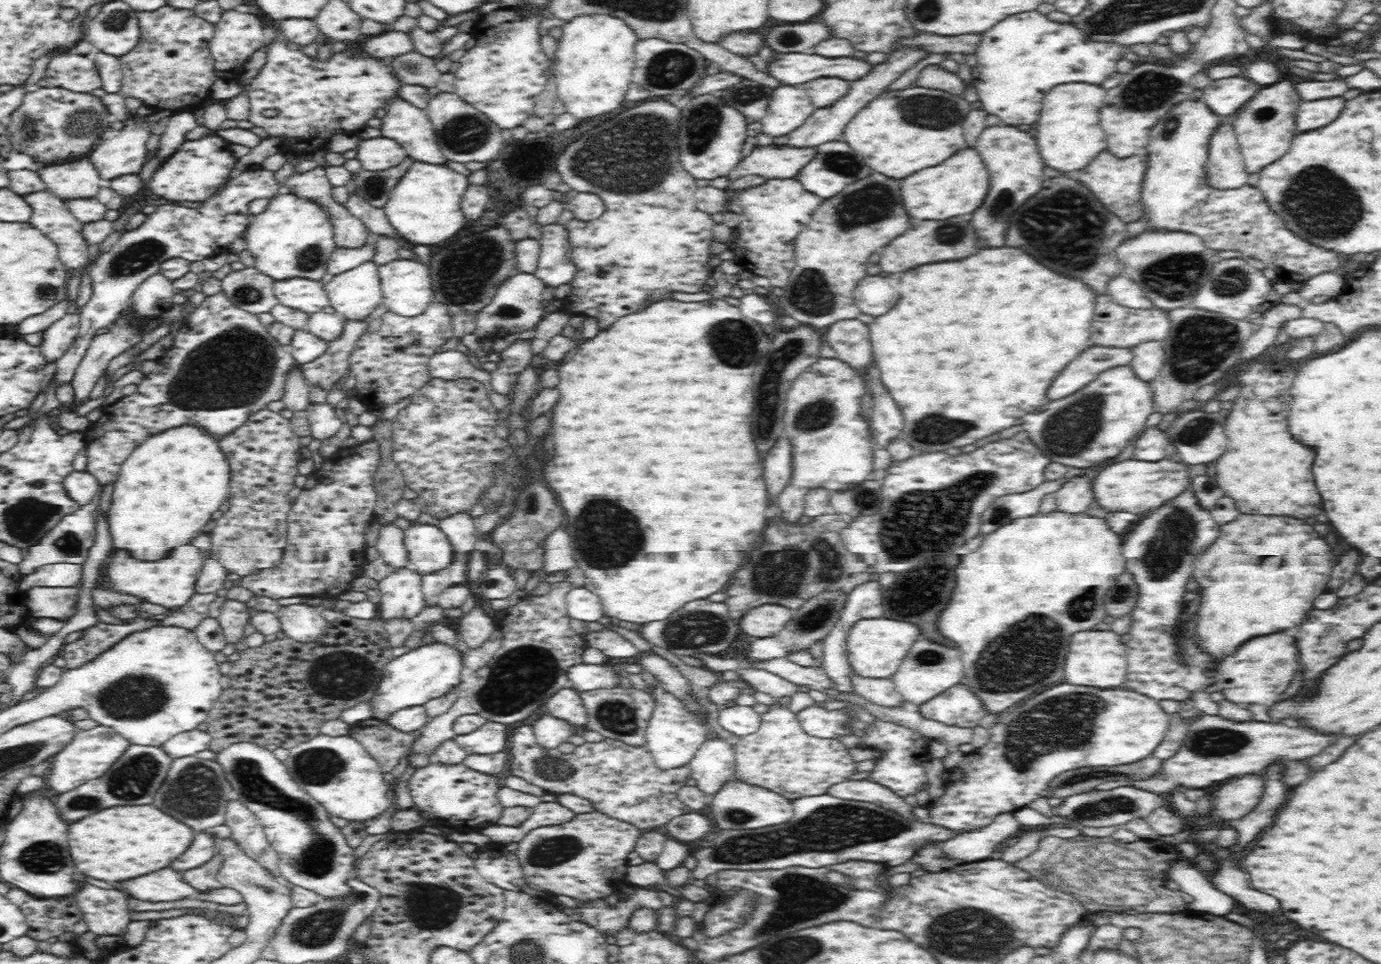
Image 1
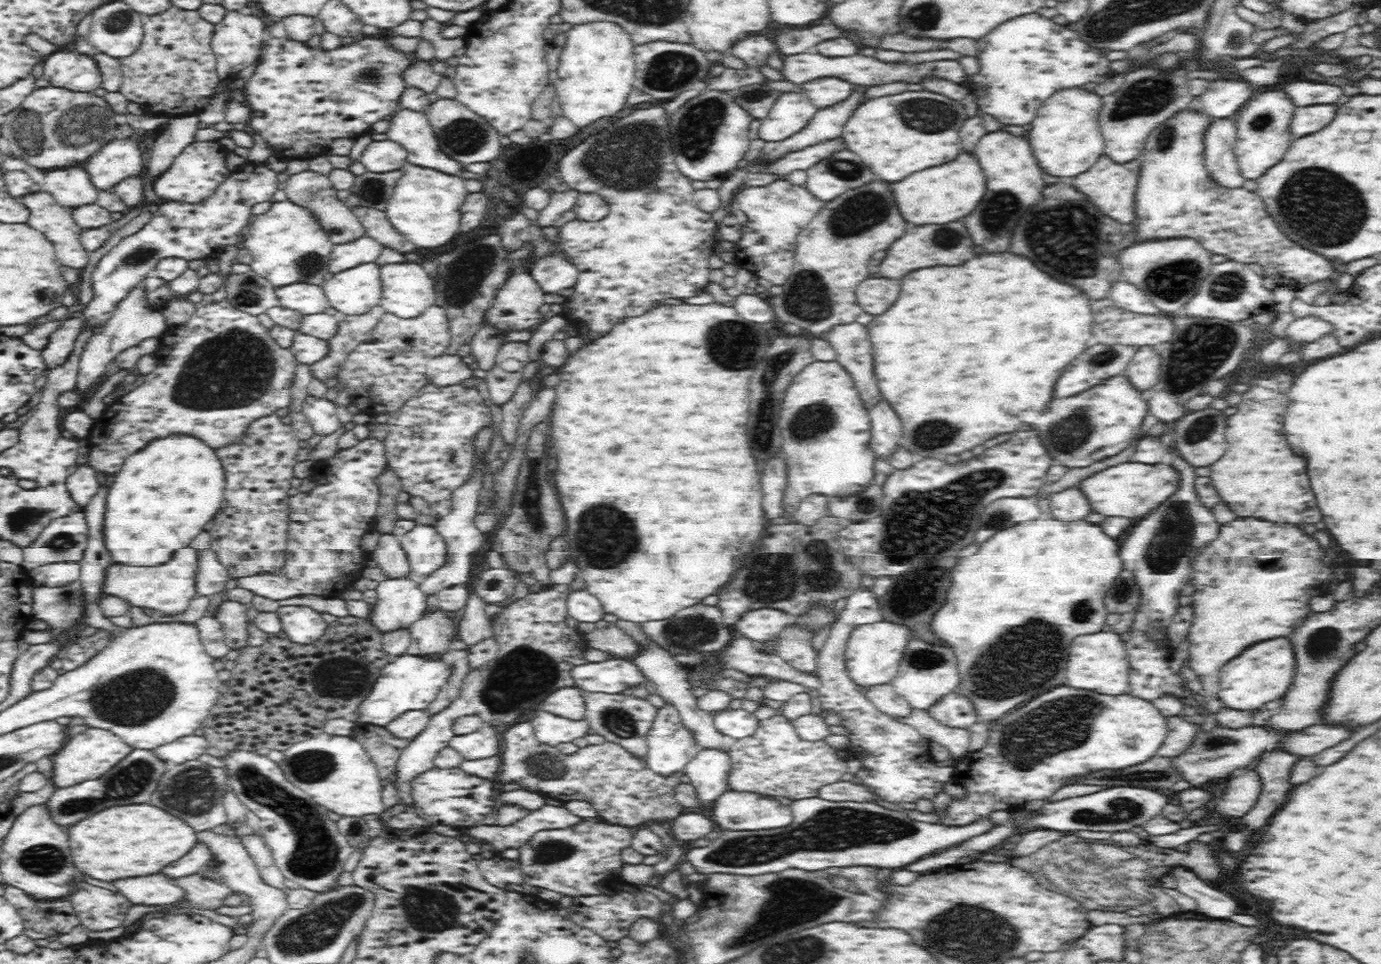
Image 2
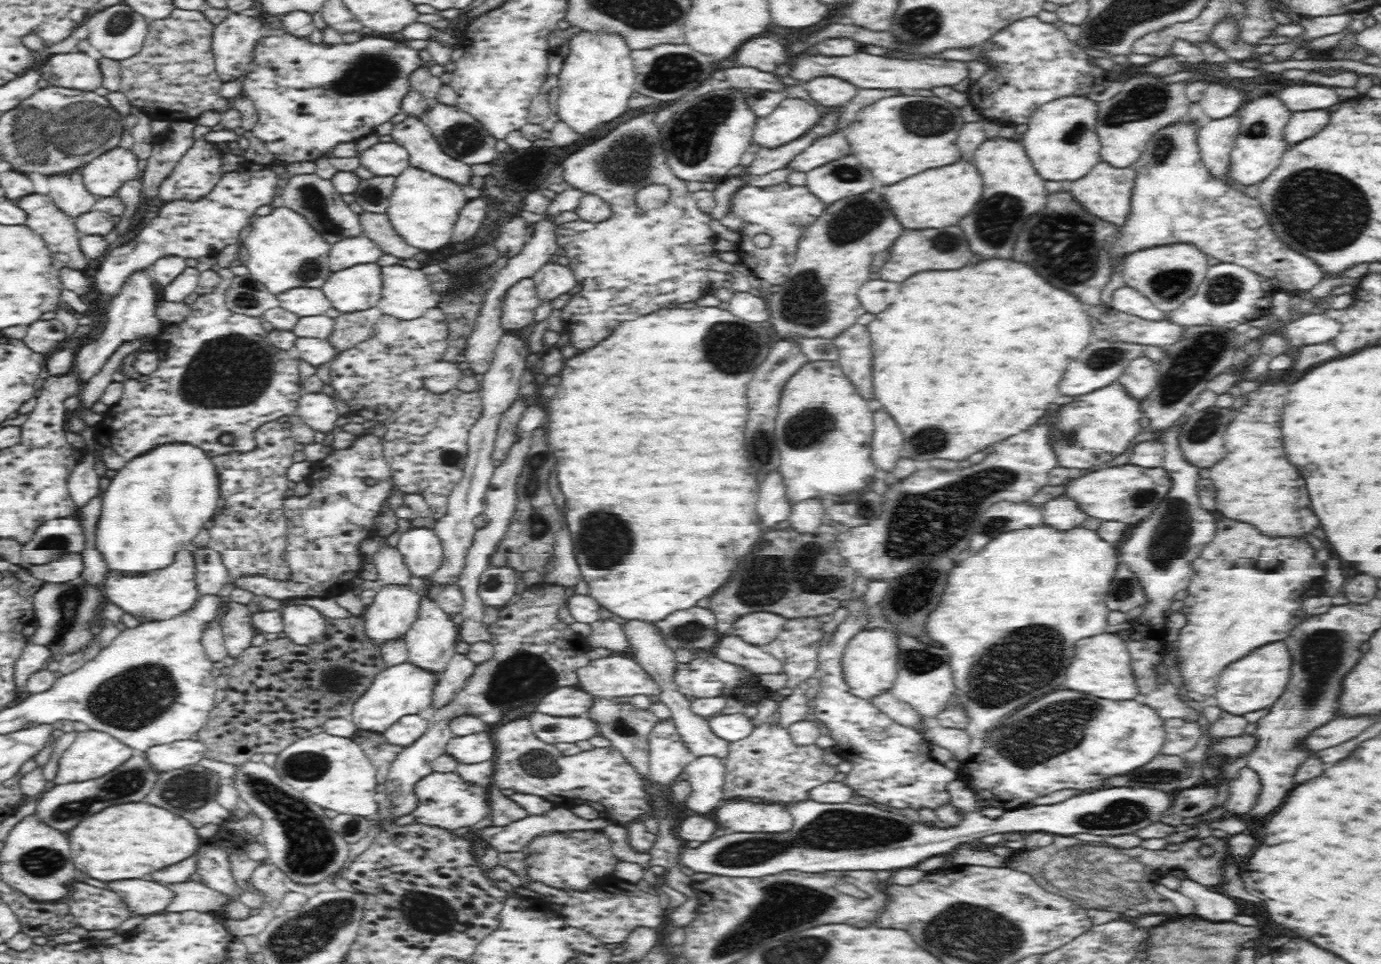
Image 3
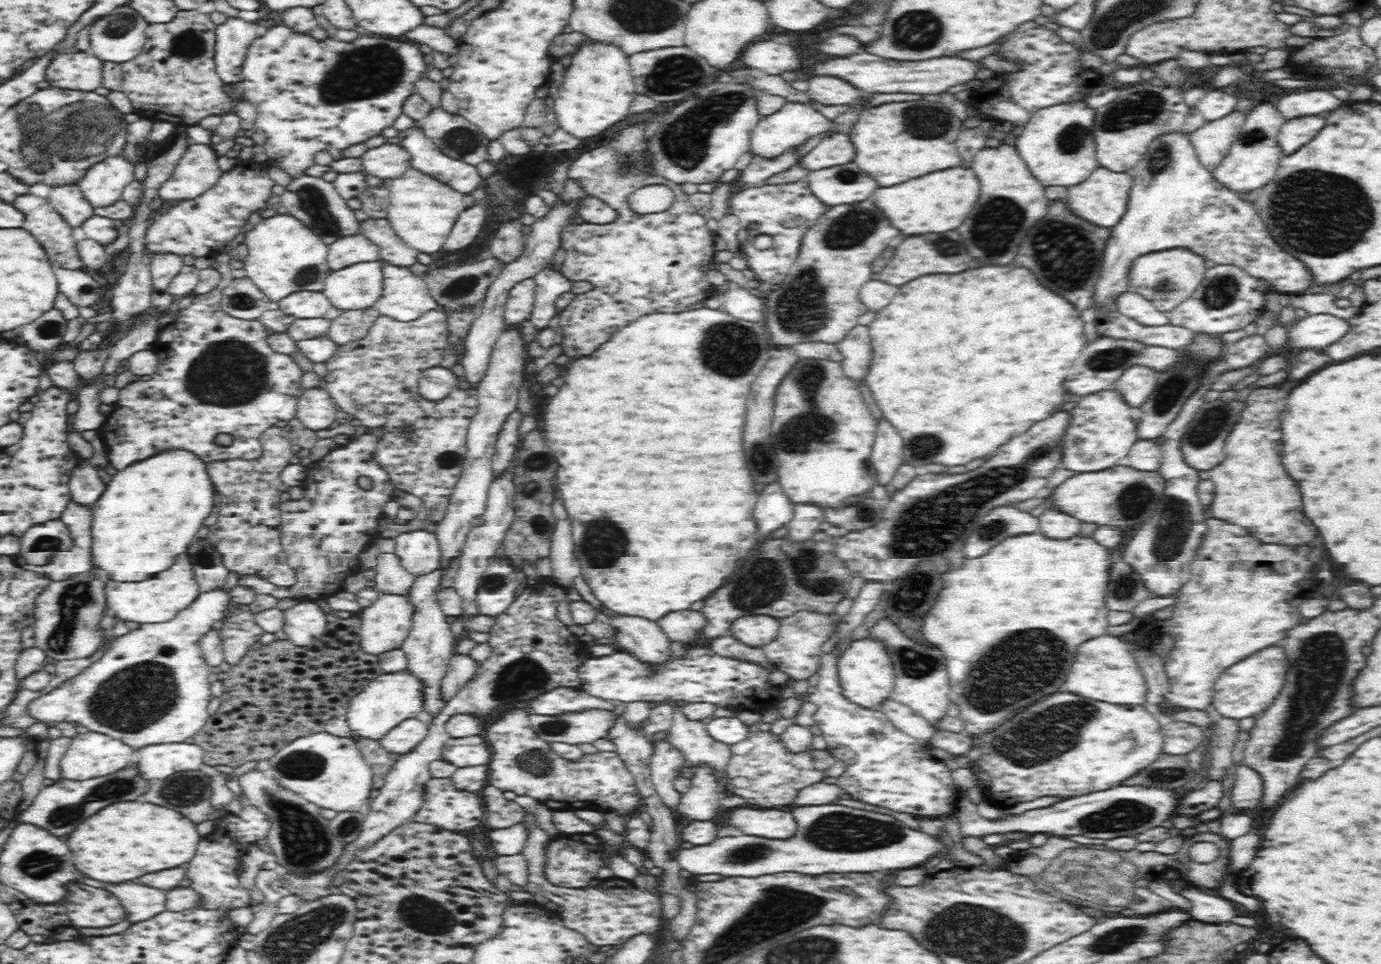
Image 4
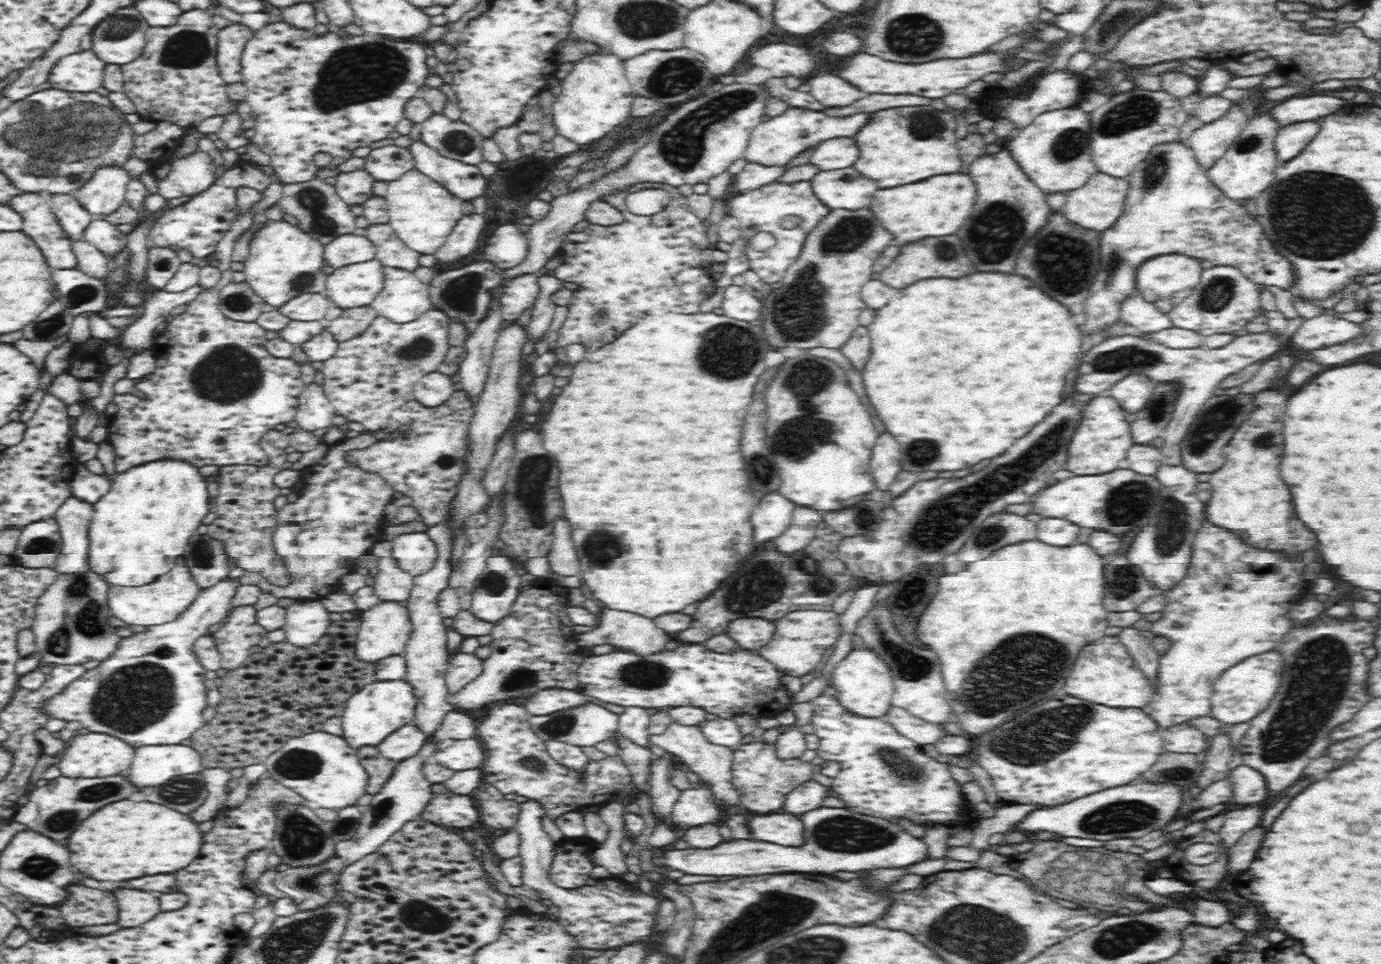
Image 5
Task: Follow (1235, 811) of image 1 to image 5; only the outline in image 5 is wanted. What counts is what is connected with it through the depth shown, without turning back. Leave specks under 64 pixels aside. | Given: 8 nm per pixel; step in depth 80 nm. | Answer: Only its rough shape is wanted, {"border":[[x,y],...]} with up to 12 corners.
{"border":[[1242,765],[1232,770],[1234,806],[1264,802],[1268,794],[1260,772]]}

